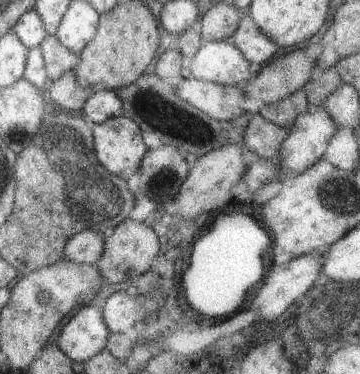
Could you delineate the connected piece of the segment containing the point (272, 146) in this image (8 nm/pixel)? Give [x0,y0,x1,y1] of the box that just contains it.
[243,113,289,161]

